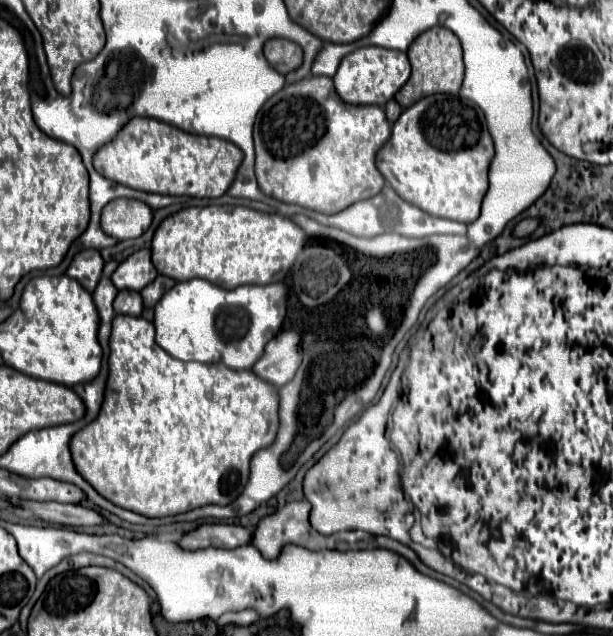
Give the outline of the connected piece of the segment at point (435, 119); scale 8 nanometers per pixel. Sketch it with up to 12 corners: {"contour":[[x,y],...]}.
{"contour":[[453,94],[403,110],[377,168],[403,200],[469,224],[493,138]]}

